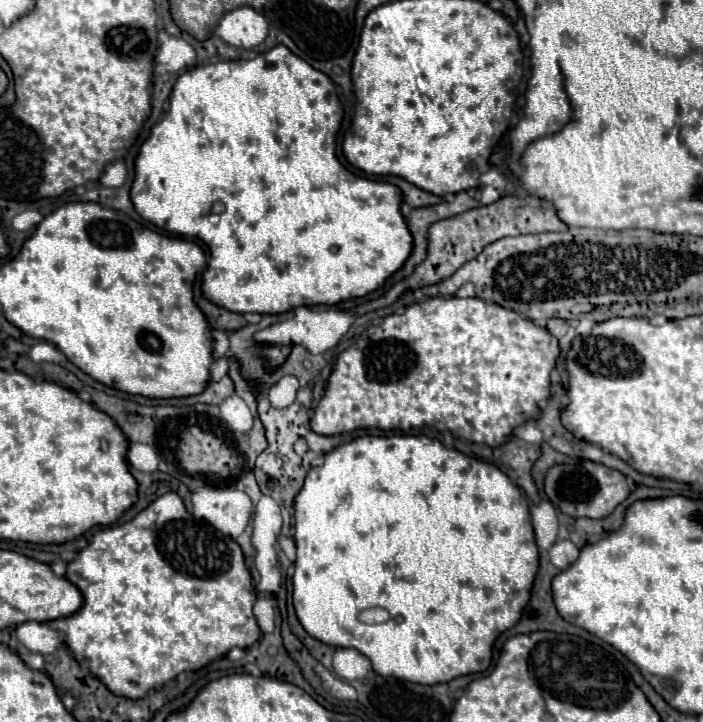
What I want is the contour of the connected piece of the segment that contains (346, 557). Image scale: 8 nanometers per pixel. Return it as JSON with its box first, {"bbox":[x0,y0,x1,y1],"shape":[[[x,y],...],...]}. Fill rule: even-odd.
{"bbox":[292,436,538,684],"shape":[[[360,436],[348,444],[342,444],[338,448],[334,448],[332,452],[326,454],[326,460],[322,466],[314,466],[308,476],[306,476],[306,482],[304,482],[304,488],[298,492],[296,500],[294,500],[294,542],[296,542],[296,562],[294,562],[294,576],[292,576],[292,582],[294,582],[294,608],[296,608],[296,616],[298,620],[302,622],[304,630],[322,640],[324,644],[332,644],[332,646],[342,646],[342,648],[356,648],[358,652],[362,652],[364,656],[370,658],[372,662],[372,668],[380,674],[380,676],[392,676],[392,678],[398,678],[398,680],[410,680],[410,682],[416,682],[416,684],[442,684],[442,682],[450,682],[454,678],[460,678],[460,676],[466,676],[466,674],[476,674],[476,672],[484,672],[490,668],[492,664],[492,648],[494,648],[494,640],[510,630],[512,626],[518,624],[520,616],[522,616],[522,610],[524,606],[528,604],[530,600],[530,592],[532,592],[532,582],[534,582],[534,576],[538,572],[538,546],[536,546],[536,540],[534,540],[534,528],[532,528],[532,520],[530,520],[530,504],[528,500],[522,496],[520,488],[502,472],[498,470],[494,464],[488,464],[488,462],[482,462],[482,460],[476,460],[476,458],[470,458],[470,456],[464,456],[462,452],[458,450],[448,450],[444,448],[438,440],[432,440],[428,436],[390,436],[390,438],[380,438],[380,436]],[[374,606],[380,606],[380,608],[386,608],[390,612],[390,620],[384,622],[384,624],[364,624],[358,620],[358,614],[362,610],[368,610],[368,608],[374,608]]]}

